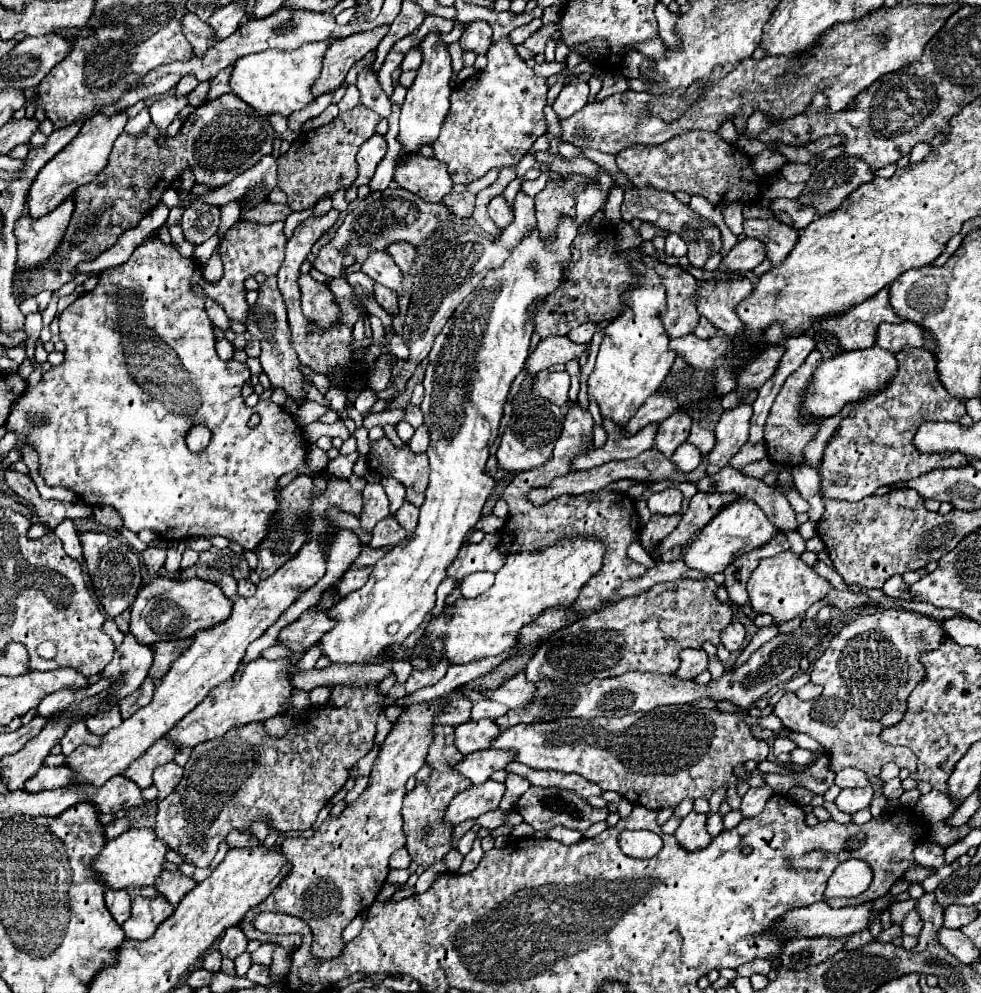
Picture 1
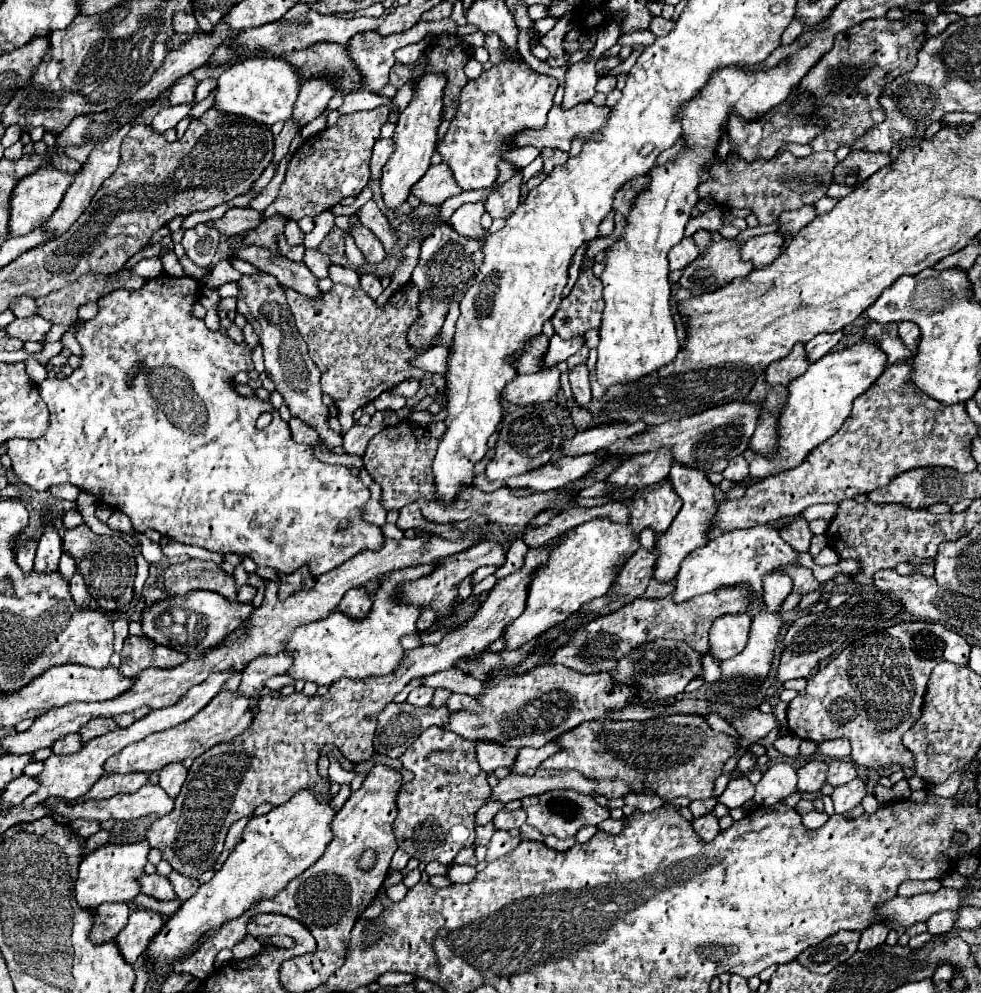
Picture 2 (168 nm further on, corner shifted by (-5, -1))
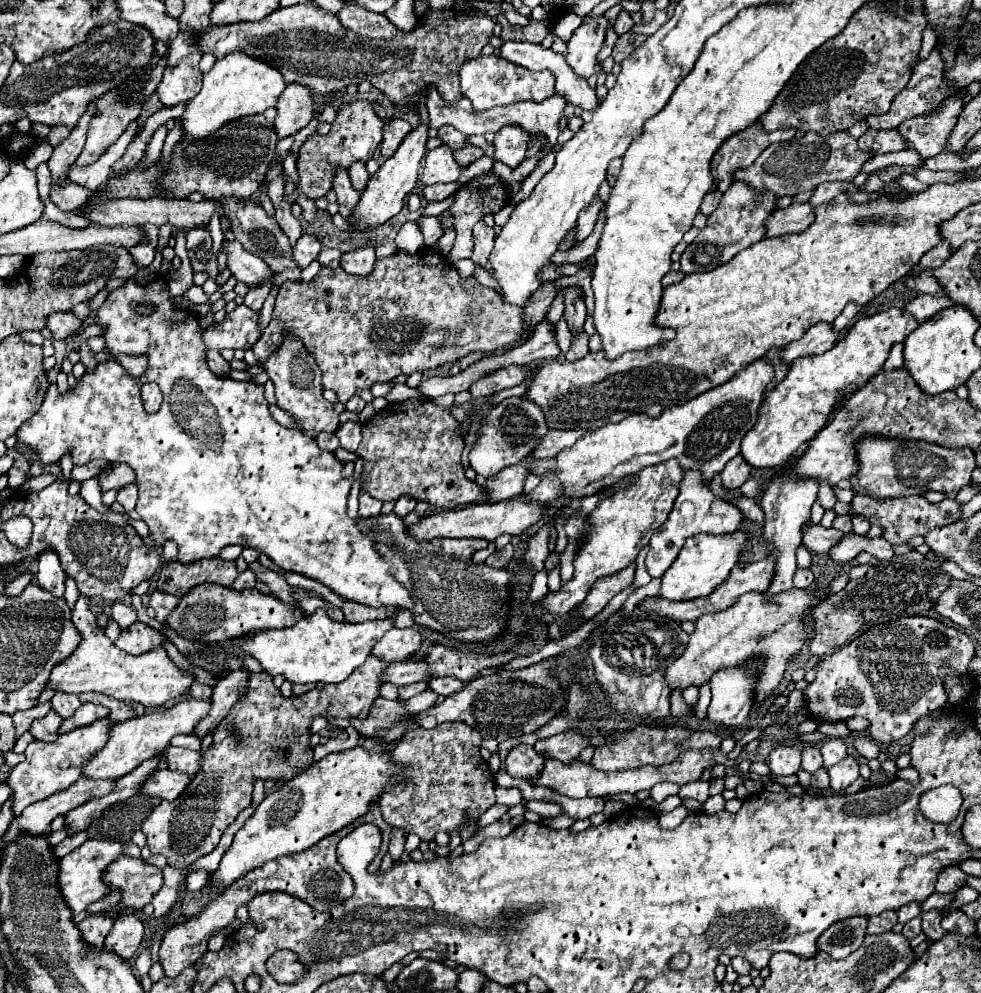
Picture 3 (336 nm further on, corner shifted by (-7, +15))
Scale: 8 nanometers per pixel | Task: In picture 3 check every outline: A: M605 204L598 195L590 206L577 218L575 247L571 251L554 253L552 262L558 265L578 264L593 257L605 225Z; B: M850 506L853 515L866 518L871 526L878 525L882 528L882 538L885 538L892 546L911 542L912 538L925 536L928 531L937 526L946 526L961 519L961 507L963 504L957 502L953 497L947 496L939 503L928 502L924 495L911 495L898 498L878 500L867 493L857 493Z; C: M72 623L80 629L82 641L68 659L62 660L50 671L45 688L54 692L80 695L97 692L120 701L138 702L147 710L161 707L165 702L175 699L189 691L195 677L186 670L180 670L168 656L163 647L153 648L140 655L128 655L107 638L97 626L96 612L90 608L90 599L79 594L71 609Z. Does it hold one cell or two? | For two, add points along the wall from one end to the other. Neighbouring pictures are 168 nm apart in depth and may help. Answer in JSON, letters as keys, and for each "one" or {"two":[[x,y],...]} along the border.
{"A":{"two":[[602,211],[597,215],[592,231],[575,245]]},"B":"one","C":"one"}

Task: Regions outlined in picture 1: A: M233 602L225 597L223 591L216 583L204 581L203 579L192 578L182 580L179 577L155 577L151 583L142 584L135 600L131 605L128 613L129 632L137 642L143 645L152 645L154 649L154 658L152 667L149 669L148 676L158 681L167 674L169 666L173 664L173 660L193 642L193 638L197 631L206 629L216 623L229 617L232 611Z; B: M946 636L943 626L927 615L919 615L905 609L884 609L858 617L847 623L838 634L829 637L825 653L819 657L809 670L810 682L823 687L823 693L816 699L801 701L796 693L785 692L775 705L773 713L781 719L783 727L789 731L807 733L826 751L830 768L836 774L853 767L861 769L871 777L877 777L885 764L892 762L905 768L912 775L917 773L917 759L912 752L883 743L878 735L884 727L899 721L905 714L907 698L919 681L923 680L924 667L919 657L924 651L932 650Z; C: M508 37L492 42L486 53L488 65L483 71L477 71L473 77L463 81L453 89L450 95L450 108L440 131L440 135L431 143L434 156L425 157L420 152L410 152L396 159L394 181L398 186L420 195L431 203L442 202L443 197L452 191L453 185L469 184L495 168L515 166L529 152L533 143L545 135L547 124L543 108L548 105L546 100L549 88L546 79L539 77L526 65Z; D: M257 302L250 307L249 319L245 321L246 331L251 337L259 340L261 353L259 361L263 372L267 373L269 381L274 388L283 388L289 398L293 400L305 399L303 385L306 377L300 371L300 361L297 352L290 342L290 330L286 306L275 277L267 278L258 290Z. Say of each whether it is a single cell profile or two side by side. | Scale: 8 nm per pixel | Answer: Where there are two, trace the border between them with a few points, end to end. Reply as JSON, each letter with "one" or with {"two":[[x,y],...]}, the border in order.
{"A":{"two":[[192,638],[161,640],[151,644]]},"B":"one","C":{"two":[[434,155],[445,164],[450,179],[454,183]]},"D":"one"}

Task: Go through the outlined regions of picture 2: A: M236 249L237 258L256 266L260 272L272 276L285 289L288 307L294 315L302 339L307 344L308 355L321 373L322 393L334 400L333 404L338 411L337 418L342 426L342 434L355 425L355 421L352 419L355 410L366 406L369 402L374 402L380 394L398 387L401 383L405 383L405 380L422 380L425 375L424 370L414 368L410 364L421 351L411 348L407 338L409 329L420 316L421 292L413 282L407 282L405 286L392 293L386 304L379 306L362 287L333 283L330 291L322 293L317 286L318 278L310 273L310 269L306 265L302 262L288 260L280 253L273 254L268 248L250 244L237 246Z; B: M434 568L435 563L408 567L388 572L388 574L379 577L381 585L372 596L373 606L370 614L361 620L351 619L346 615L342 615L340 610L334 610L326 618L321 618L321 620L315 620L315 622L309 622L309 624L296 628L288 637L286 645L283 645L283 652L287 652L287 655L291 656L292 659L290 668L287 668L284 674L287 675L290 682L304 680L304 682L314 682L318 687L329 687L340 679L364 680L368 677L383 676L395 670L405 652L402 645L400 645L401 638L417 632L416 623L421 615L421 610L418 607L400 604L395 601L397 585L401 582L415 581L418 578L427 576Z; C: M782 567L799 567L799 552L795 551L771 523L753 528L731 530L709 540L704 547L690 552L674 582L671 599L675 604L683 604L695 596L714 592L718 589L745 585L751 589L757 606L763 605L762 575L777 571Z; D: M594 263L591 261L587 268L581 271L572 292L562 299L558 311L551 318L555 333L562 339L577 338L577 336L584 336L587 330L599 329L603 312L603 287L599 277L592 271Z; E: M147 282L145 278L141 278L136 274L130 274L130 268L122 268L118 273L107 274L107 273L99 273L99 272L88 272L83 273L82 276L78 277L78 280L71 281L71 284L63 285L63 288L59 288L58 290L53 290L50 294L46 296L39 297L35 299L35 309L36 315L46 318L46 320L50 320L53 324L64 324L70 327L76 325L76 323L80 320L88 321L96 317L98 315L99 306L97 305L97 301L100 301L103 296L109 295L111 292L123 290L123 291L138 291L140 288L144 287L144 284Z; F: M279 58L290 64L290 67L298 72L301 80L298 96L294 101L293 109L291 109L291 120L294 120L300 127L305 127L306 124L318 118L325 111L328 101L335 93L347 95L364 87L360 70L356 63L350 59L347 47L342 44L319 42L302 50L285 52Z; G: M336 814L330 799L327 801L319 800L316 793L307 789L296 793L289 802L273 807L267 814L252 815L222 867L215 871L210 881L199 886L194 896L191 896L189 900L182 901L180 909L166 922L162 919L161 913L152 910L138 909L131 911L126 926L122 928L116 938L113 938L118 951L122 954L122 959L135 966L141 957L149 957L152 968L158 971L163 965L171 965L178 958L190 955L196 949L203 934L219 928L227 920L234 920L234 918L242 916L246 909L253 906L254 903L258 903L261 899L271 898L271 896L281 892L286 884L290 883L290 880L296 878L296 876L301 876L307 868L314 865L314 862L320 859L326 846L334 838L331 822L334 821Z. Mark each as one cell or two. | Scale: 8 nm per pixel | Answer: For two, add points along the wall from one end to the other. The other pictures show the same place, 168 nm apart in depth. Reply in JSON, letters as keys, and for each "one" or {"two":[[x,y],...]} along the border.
{"A":{"two":[[285,289],[294,289],[304,295],[313,297],[322,294]]},"B":"one","C":"one","D":"one","E":{"two":[[96,301],[89,300],[84,303],[77,310],[78,319]]},"F":{"two":[[301,83],[311,78],[322,78],[330,84],[335,92]]},"G":{"two":[[165,922],[147,945],[144,955]]}}

